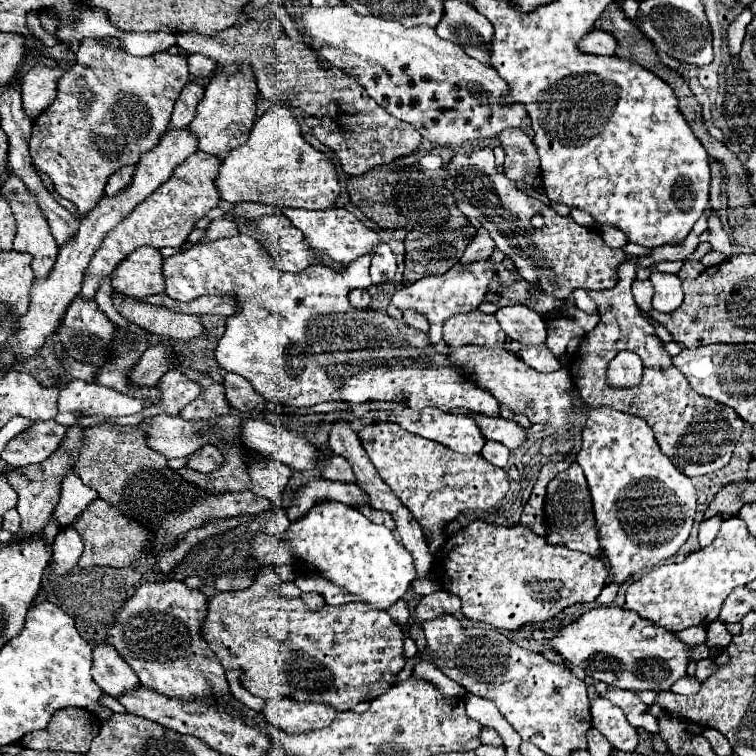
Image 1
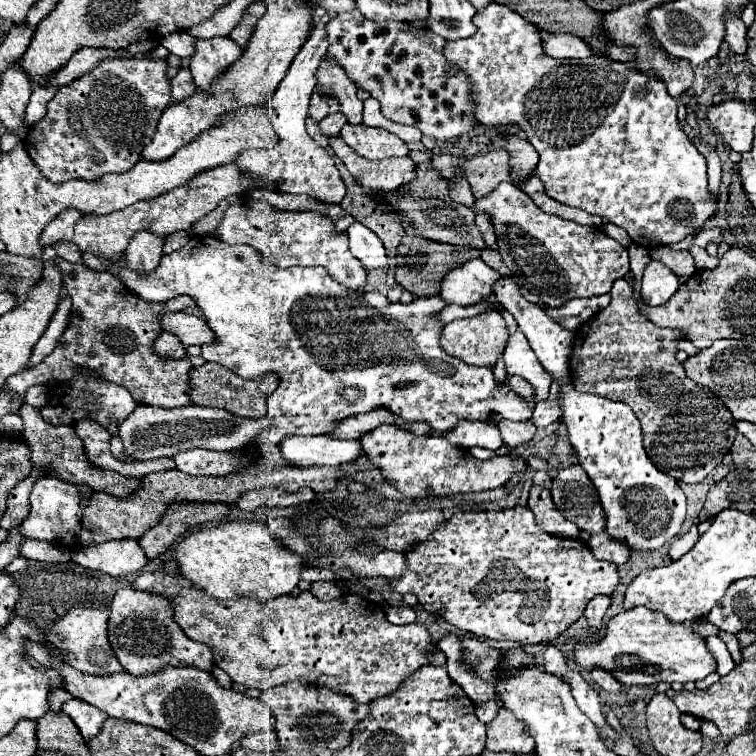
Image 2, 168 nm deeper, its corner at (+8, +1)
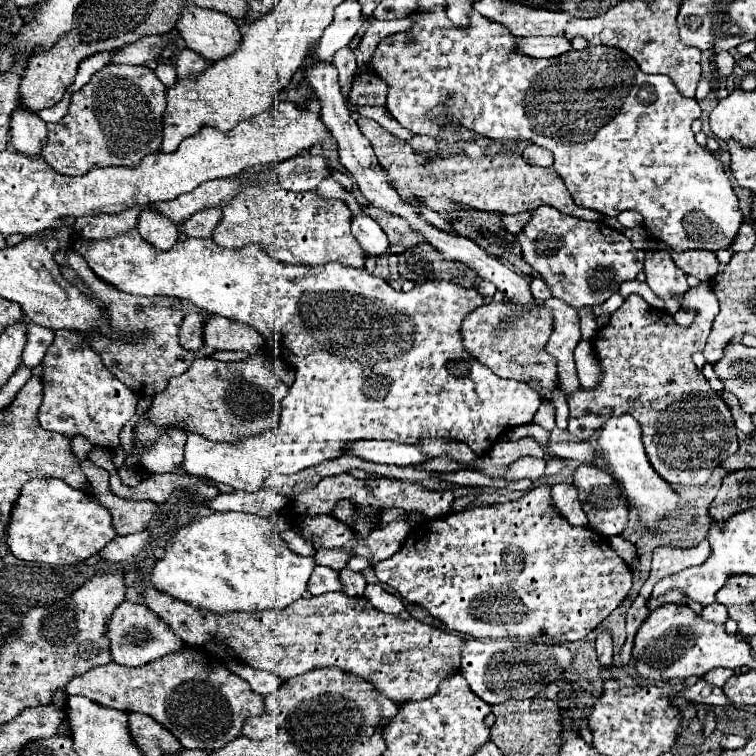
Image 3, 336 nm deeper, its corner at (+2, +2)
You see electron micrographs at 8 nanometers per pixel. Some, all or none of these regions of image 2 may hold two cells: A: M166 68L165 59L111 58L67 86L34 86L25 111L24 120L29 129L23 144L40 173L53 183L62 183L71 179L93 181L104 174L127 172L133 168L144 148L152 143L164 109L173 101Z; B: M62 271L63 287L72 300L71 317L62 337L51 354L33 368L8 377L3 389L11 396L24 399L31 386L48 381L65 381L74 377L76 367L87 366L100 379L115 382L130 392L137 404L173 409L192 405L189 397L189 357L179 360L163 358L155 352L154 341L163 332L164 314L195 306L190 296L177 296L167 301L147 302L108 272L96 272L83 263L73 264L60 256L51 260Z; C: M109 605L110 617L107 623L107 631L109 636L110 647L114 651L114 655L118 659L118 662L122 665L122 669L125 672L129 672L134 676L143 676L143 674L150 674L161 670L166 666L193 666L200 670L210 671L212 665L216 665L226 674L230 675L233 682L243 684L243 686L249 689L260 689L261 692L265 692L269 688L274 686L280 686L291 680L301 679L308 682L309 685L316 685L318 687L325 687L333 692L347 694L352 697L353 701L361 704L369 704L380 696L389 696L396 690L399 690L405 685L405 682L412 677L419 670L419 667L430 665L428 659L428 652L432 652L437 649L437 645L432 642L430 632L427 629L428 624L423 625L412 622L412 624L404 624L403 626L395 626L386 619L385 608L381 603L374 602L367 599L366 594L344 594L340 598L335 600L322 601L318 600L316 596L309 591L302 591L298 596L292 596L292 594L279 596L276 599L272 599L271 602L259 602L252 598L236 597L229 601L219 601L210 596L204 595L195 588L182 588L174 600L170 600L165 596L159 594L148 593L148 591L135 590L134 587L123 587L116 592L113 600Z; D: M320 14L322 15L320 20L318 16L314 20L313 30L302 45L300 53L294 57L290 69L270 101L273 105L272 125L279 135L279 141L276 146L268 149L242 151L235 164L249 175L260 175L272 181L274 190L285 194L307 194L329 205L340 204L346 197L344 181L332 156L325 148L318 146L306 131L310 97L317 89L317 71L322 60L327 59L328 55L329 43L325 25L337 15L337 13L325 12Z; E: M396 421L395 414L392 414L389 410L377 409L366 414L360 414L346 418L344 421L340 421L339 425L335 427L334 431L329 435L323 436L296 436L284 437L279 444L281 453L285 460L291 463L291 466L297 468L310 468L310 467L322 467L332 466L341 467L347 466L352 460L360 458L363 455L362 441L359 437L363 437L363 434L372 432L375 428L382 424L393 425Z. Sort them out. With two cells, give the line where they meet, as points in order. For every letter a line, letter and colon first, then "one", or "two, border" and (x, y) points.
A: two, border (59, 87), (46, 104), (44, 115), (29, 125)
B: one
C: two, border (171, 601), (173, 619), (191, 639), (202, 642), (210, 650), (214, 663)
D: one
E: two, border (328, 435), (339, 438), (358, 439)

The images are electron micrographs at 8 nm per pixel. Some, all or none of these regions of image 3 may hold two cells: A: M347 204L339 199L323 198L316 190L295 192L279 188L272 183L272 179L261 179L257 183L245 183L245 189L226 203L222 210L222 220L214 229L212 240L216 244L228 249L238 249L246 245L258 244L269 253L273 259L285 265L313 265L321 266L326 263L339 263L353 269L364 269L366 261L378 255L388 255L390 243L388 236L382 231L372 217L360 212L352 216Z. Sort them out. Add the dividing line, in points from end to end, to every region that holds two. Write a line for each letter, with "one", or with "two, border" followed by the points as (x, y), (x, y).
A: two, border (353, 216), (350, 221), (351, 234), (366, 253), (368, 259)

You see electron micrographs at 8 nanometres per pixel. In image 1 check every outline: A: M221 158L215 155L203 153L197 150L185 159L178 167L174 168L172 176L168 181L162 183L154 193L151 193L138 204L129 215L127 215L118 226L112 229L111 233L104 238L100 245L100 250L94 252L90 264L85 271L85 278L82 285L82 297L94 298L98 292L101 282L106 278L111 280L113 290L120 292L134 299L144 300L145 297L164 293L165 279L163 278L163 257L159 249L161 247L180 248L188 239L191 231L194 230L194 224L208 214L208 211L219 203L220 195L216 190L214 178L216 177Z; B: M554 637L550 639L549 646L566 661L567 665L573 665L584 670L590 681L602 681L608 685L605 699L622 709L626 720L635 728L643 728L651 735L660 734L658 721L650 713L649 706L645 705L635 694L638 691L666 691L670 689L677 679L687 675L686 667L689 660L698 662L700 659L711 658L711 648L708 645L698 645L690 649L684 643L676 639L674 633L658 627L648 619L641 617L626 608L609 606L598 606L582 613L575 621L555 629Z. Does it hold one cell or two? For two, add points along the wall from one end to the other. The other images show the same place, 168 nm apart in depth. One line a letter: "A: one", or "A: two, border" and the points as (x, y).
A: two, border (158, 249), (146, 245), (135, 248), (115, 267), (111, 272), (110, 278)
B: two, border (608, 687), (612, 686), (635, 692)

